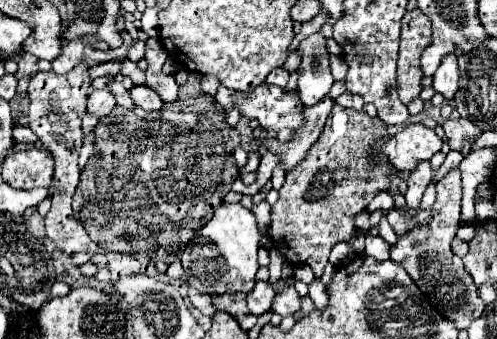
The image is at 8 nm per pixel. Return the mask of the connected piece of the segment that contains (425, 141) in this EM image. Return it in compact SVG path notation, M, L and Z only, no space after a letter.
M409 124L381 144L381 152L397 170L413 170L421 160L429 160L441 150L443 140L423 124Z

